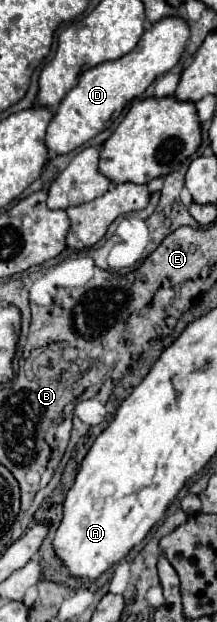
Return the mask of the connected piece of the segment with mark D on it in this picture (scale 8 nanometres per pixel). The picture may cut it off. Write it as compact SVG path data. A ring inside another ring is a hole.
M161 18L141 36L139 44L125 56L101 62L81 74L79 84L67 92L55 108L55 116L47 128L47 148L51 154L67 154L107 128L115 110L125 108L133 98L139 98L147 86L161 74L169 72L181 58L189 40L189 26L183 18Z

